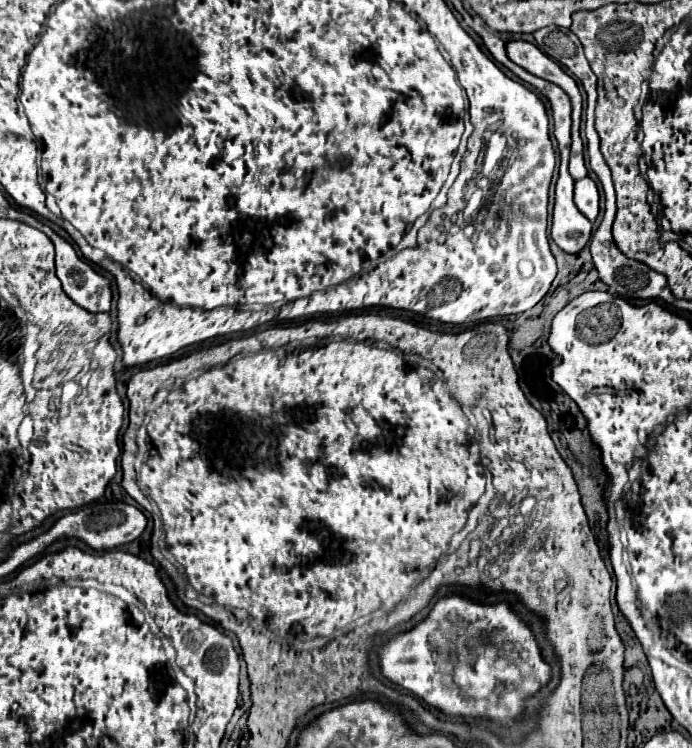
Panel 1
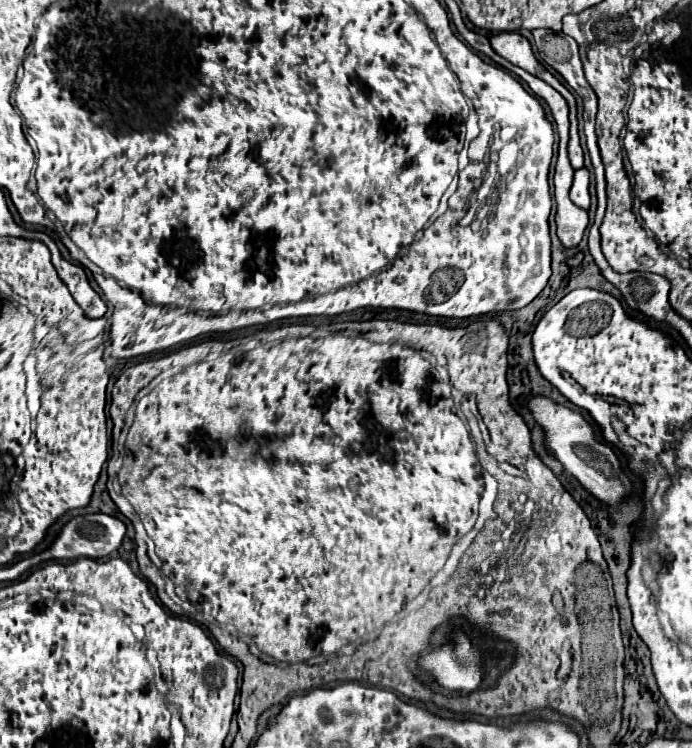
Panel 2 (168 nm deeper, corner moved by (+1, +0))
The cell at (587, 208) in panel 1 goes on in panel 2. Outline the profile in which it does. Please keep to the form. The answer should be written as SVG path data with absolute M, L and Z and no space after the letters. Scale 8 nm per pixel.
M587 168L575 170L575 178L571 186L571 200L583 210L589 208L589 172Z

